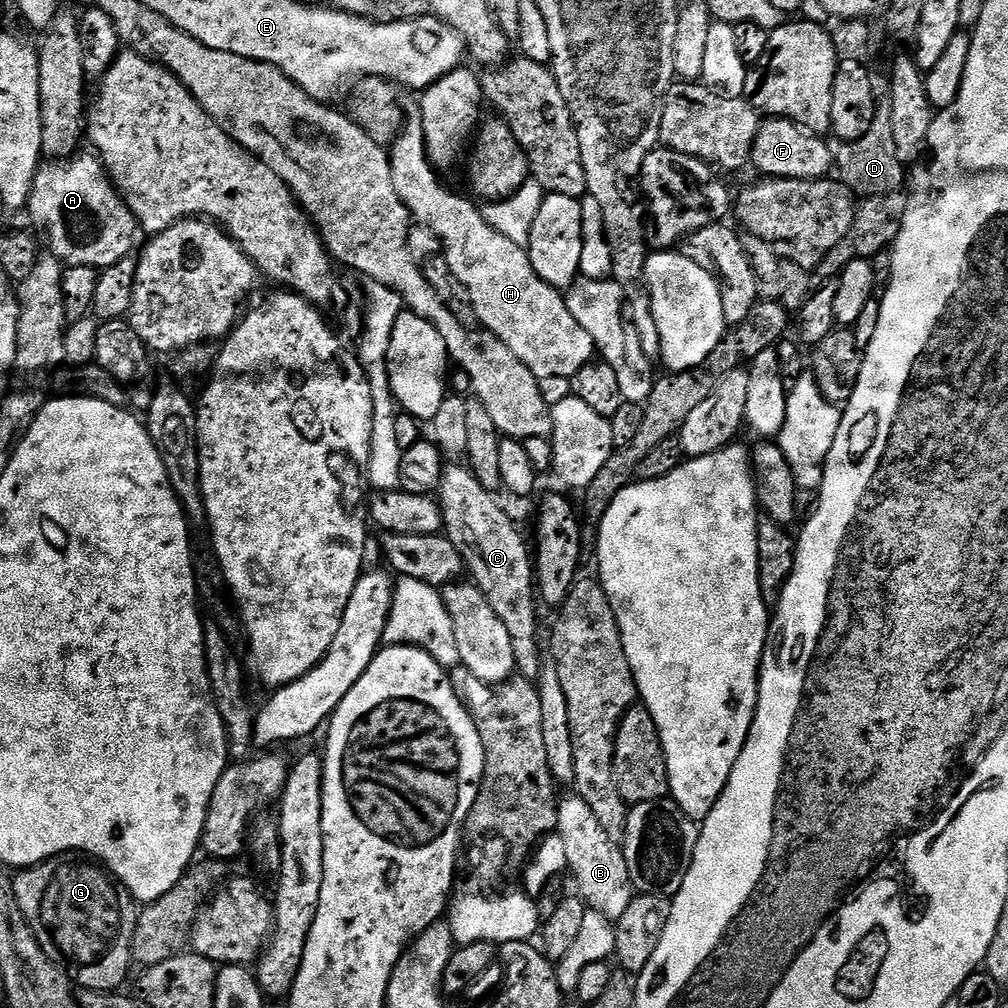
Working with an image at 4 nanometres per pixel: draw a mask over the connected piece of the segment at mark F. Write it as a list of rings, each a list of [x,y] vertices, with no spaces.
[[[765,119],[752,147],[751,167],[756,167],[761,177],[774,180],[818,180],[827,177],[834,168],[834,152],[832,148],[828,149],[824,140],[827,139],[821,133],[811,132],[792,120]]]

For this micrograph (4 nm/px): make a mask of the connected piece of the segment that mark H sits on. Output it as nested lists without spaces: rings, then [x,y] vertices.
[[[412,110],[407,113],[404,127],[400,129],[396,140],[390,145],[390,161],[394,190],[398,190],[411,219],[415,223],[417,220],[418,223],[425,224],[444,243],[442,255],[450,264],[455,277],[466,286],[479,323],[483,327],[488,327],[492,331],[491,335],[501,340],[510,350],[510,354],[518,358],[518,362],[522,362],[539,379],[559,376],[571,378],[586,365],[593,363],[597,355],[595,343],[591,340],[590,334],[578,324],[574,315],[570,314],[561,289],[550,286],[545,280],[538,278],[527,251],[505,234],[499,233],[494,226],[488,225],[483,211],[467,195],[459,196],[458,193],[451,192],[446,185],[440,184],[439,178],[436,177],[439,176],[437,169],[432,167],[432,161],[428,159],[419,111]]]

